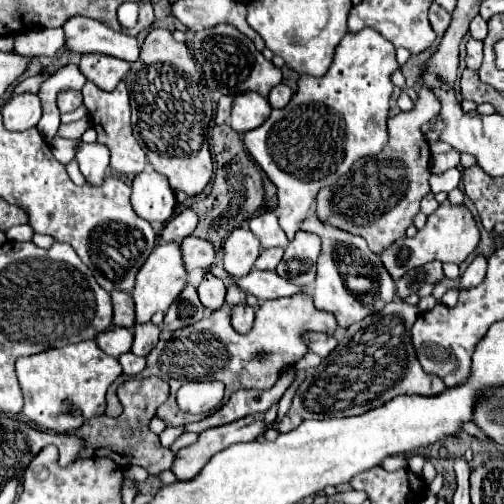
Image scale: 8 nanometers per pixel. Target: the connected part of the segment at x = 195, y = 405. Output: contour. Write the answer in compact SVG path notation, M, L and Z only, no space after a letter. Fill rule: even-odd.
M189 382L183 384L177 392L179 408L191 414L209 414L213 412L225 394L221 382Z

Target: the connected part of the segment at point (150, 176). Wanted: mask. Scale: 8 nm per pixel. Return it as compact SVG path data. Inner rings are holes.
M147 170L137 174L133 180L131 204L137 216L143 220L165 224L173 216L177 200L167 178L153 170Z

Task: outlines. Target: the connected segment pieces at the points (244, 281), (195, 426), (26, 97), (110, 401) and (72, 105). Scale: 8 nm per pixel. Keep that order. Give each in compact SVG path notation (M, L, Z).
M251 270L243 278L229 278L229 282L243 286L243 290L255 294L259 300L275 300L305 292L301 286L295 286L287 278L281 278L277 272L263 272L263 270Z
M293 368L285 370L279 380L275 382L275 386L271 386L269 390L237 390L231 394L231 398L211 416L187 424L187 432L203 432L207 428L215 428L215 426L223 426L229 422L235 422L239 418L245 418L247 414L257 414L257 412L267 412L267 408L277 402L277 398L283 396L283 392L293 384L297 372Z
M25 92L25 94L17 94L13 96L1 110L3 114L3 122L7 126L7 130L27 130L37 126L43 108L41 108L41 100L37 98L37 94Z
M119 376L119 380L115 380L111 386L109 386L109 392L107 392L107 408L105 408L105 414L111 416L111 418L117 418L121 412L123 412L123 406L121 402L117 400L117 386L123 382L123 376Z
M61 90L57 96L57 106L61 112L73 112L83 104L83 96L79 90Z

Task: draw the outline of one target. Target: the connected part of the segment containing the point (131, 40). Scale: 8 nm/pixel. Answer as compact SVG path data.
M75 16L63 26L63 30L67 36L67 48L79 54L97 52L97 54L115 56L127 62L135 62L141 54L137 36L111 30L99 20Z

